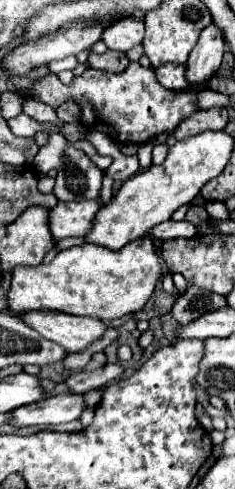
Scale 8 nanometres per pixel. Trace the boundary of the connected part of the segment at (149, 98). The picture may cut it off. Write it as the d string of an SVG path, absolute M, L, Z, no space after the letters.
M130 63L122 73L106 73L88 67L80 77L76 77L70 85L64 85L56 73L48 73L42 79L30 83L30 99L50 105L58 109L66 101L74 101L80 107L80 123L90 131L100 131L112 137L116 143L136 143L142 145L154 135L164 131L174 131L178 123L198 111L198 91L168 91L162 87L148 67L140 63Z

